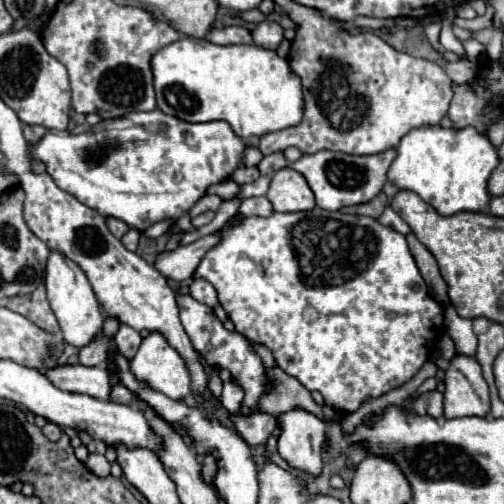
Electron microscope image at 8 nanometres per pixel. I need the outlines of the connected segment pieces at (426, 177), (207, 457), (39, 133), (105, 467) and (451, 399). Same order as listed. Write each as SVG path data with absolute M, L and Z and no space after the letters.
M439 125L419 127L409 131L397 145L387 179L401 191L417 193L439 215L455 215L459 211L479 211L489 205L487 179L497 163L497 149L473 127L459 131Z
M205 453L201 457L201 477L205 477L205 483L209 487L213 487L213 489L215 489L213 481L215 481L217 471L219 471L219 467L217 467L217 455L215 453Z
M23 125L23 135L25 135L25 139L31 141L31 143L39 141L45 133L47 133L47 129L41 127L41 125Z
M89 455L89 459L87 459L85 465L87 465L97 477L107 477L107 475L109 475L109 469L111 469L109 461L107 461L103 455Z
M455 355L449 361L443 397L447 419L465 415L485 417L489 413L489 387L481 377L481 365L477 365L475 357Z

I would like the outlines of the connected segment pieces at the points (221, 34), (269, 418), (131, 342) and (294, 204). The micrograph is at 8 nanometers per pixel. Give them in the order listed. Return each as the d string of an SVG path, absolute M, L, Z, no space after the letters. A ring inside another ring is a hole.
M225 27L225 29L211 29L205 35L207 41L217 45L239 45L239 43L253 43L253 37L243 27Z
M253 413L247 417L233 417L233 423L241 437L249 445L263 445L267 443L269 435L275 429L275 417L269 413Z
M121 323L119 331L117 331L117 335L115 335L115 345L117 345L119 353L125 355L125 357L131 361L131 359L135 357L137 349L139 349L139 345L141 345L141 335L139 335L139 331L135 331L133 327Z
M279 169L269 185L267 199L275 211L309 211L315 207L313 191L307 181L293 169Z

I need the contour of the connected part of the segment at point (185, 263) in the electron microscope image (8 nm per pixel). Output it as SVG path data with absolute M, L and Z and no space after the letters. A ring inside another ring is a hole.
M211 233L191 245L179 245L175 251L159 253L153 267L167 279L185 281L195 273L201 257L217 243L219 243L219 233Z

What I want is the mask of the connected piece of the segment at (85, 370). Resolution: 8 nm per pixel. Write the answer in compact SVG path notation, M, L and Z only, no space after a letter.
M81 363L77 365L55 365L53 369L47 369L47 379L71 393L83 393L97 399L109 399L111 385L109 385L109 373L105 367L85 367Z

